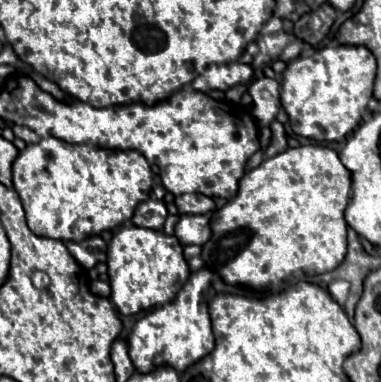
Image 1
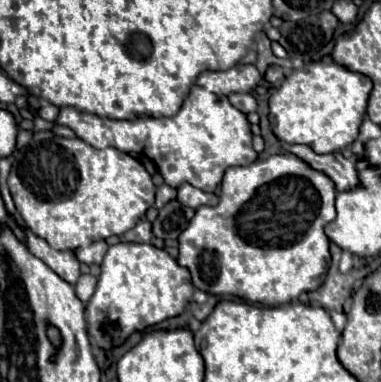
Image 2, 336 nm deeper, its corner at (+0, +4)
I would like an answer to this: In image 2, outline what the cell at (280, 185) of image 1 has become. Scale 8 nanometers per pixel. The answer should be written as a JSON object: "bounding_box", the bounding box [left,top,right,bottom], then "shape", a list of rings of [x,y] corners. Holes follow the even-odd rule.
{"bounding_box":[178,154,336,306],"shape":[[[274,154],[248,166],[228,168],[220,188],[218,204],[200,206],[178,238],[178,264],[190,270],[196,288],[280,306],[324,282],[330,264],[324,226],[336,216],[336,186],[324,172],[308,168],[298,156]],[[290,176],[306,180],[284,180]]]}

